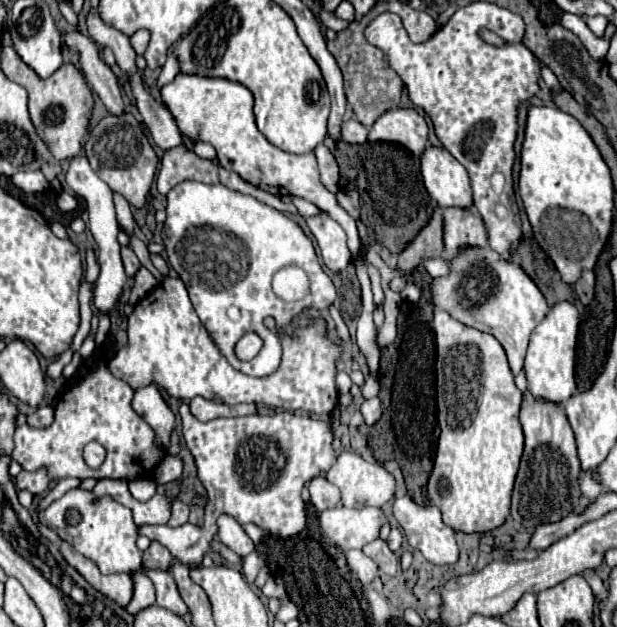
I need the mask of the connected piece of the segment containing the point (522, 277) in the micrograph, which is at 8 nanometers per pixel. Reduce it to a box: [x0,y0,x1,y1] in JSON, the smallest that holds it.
[432,249,548,375]

